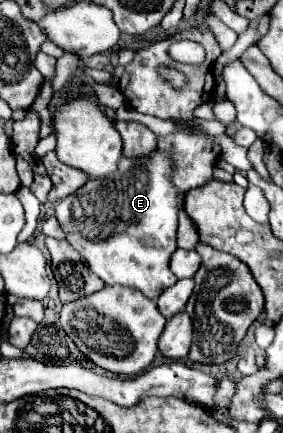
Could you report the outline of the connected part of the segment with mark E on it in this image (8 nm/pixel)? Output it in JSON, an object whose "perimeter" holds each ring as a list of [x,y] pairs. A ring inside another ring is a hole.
{"perimeter":[[[154,150],[142,158],[122,158],[118,170],[108,178],[88,180],[74,194],[56,204],[56,218],[66,232],[66,240],[80,252],[88,268],[106,284],[134,286],[150,300],[156,300],[168,286],[176,284],[170,270],[170,256],[176,250],[178,212],[184,208],[184,192],[172,184],[174,160],[168,152]]]}

